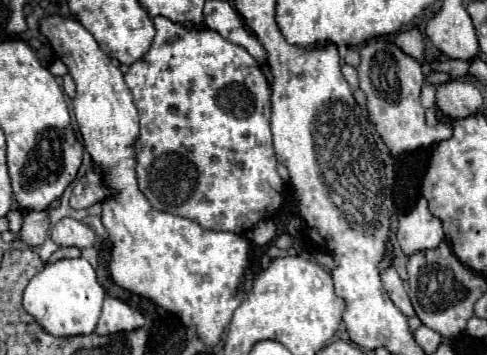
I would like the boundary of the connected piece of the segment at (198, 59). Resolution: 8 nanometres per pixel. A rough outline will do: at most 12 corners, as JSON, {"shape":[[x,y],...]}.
{"shape":[[152,19],[124,75],[152,209],[244,233],[280,207],[270,87]]}

